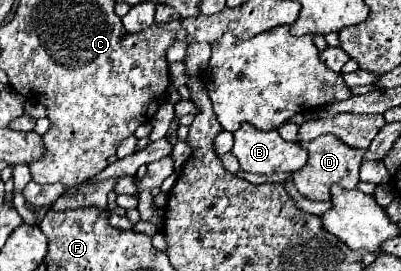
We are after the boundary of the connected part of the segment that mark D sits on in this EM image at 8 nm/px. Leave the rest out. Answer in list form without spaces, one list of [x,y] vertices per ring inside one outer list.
[[[321,135],[313,141],[301,141],[301,147],[309,153],[309,159],[303,169],[293,173],[293,183],[303,197],[315,199],[315,201],[329,201],[329,187],[333,183],[341,185],[343,189],[353,189],[357,185],[359,165],[361,165],[365,151],[349,147],[343,141],[335,139],[333,135]]]

